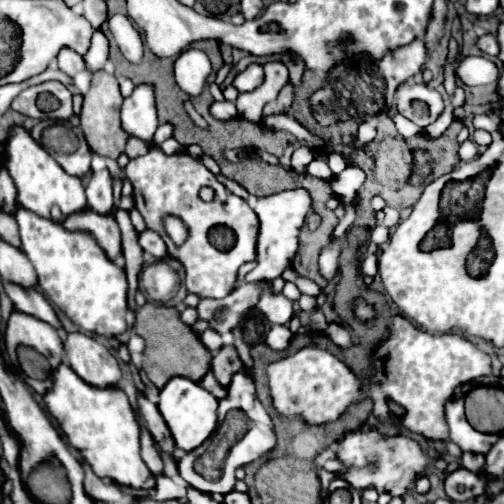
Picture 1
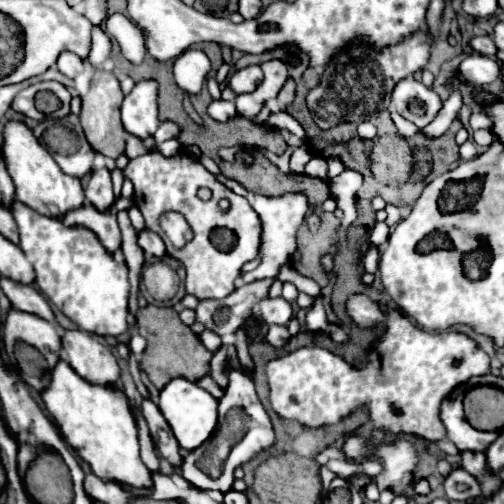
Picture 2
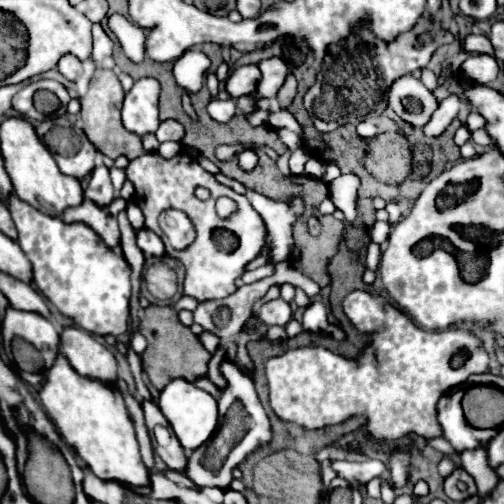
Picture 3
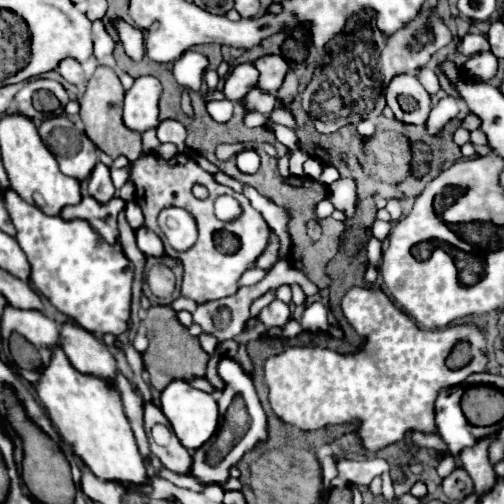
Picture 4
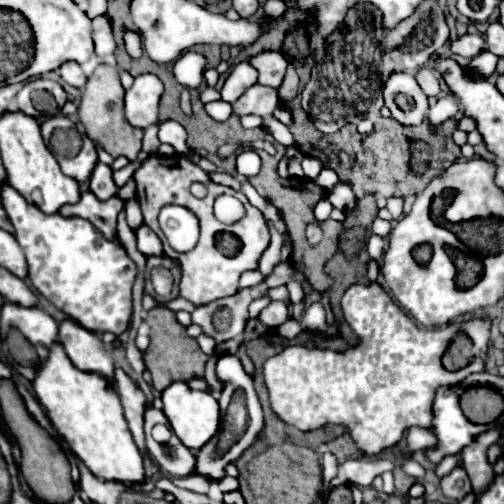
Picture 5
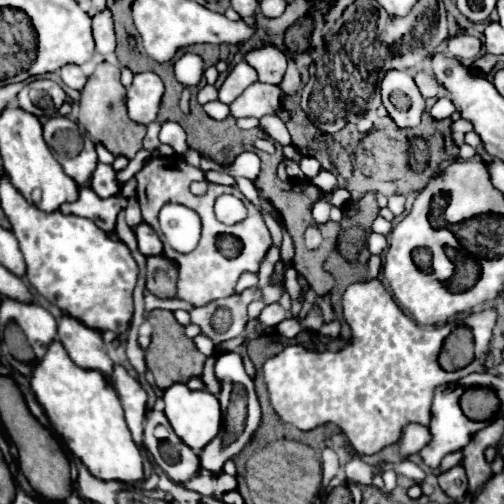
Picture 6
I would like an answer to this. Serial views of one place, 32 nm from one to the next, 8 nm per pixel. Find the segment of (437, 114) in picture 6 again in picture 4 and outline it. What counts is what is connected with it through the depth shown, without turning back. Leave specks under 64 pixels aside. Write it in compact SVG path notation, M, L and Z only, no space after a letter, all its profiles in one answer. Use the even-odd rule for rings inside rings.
M446 96L442 98L430 112L430 118L426 122L426 132L430 136L436 136L438 132L442 132L442 128L452 120L456 118L458 114L458 100L454 96Z

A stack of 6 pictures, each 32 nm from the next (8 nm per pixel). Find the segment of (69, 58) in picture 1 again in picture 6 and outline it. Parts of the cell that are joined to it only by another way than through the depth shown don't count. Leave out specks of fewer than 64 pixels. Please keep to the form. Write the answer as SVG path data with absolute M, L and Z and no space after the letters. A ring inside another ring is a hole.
M66 64L66 66L62 66L62 68L58 70L58 76L60 76L70 88L74 88L74 90L82 90L82 86L86 84L86 76L84 76L84 72L80 70L80 66L76 66L76 64Z

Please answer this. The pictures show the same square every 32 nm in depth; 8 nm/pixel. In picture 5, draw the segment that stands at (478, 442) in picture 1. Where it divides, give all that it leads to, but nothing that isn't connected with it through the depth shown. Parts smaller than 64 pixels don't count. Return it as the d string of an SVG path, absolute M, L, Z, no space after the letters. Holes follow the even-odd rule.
M442 386L436 392L434 400L434 426L432 432L438 438L438 446L426 450L428 458L438 464L446 454L458 454L462 448L474 442L476 436L490 430L490 426L472 424L460 410L460 396L464 388L456 386Z

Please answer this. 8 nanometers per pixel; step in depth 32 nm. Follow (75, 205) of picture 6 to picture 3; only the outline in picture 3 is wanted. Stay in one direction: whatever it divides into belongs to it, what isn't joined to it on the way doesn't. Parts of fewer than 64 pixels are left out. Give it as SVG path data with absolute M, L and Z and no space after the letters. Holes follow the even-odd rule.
M116 198L112 204L108 204L106 208L96 206L90 200L84 200L80 206L68 208L62 214L62 220L66 224L72 222L82 222L88 224L102 240L108 248L116 248L120 244L120 230L118 230L118 222L116 222L116 214L120 210L124 210L128 206L128 200L124 198Z

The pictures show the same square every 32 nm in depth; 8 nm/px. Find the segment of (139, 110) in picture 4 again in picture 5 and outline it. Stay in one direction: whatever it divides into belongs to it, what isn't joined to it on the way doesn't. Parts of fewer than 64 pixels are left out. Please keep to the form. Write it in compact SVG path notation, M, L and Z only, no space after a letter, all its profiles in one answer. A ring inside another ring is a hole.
M142 74L134 78L130 90L126 90L126 120L130 126L146 130L158 124L158 102L162 96L162 82L154 74Z

